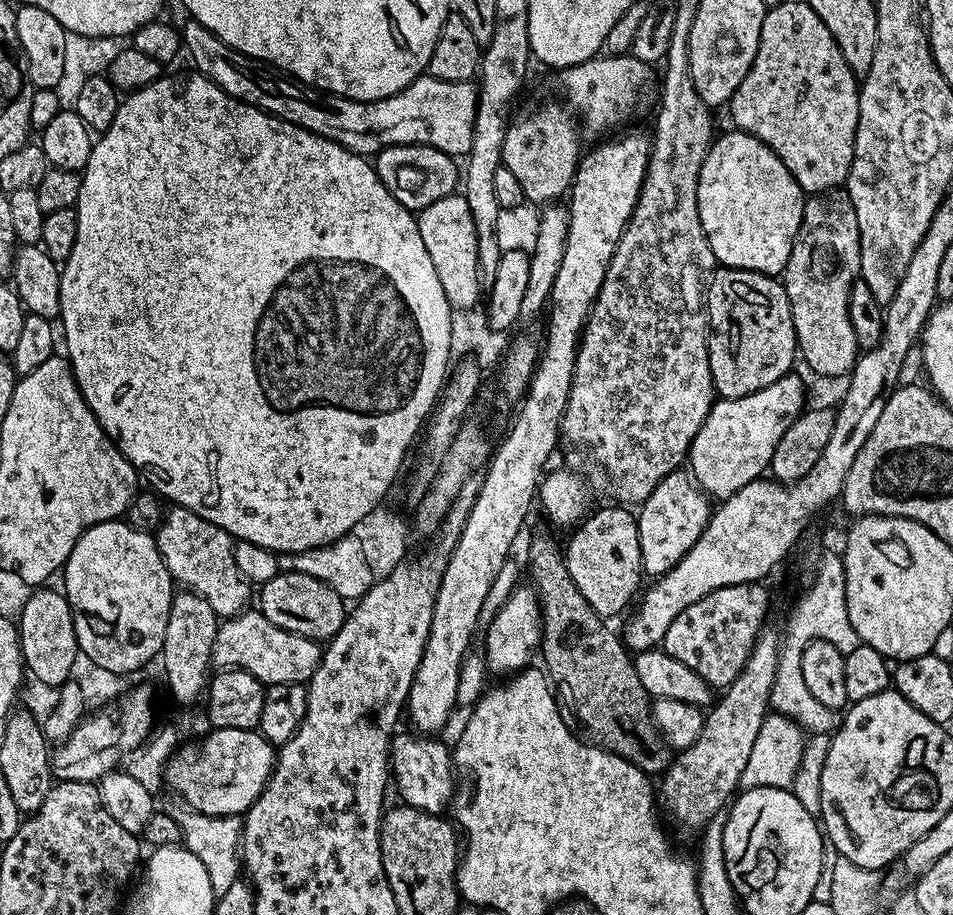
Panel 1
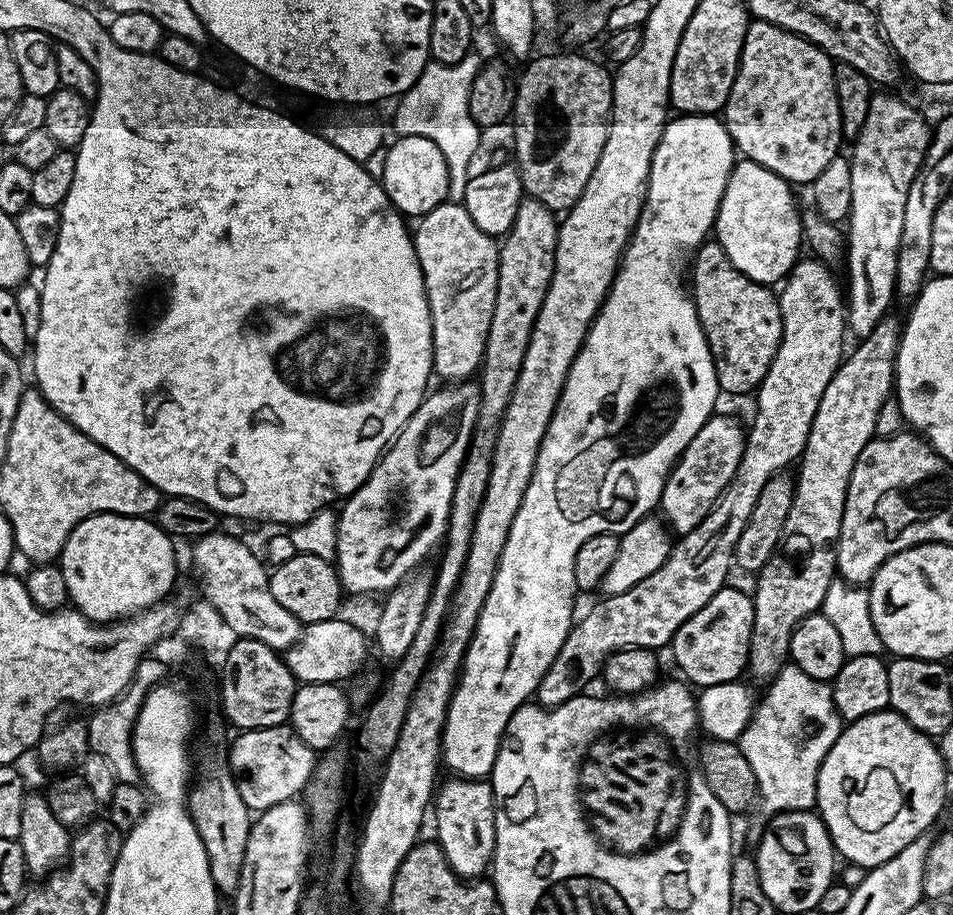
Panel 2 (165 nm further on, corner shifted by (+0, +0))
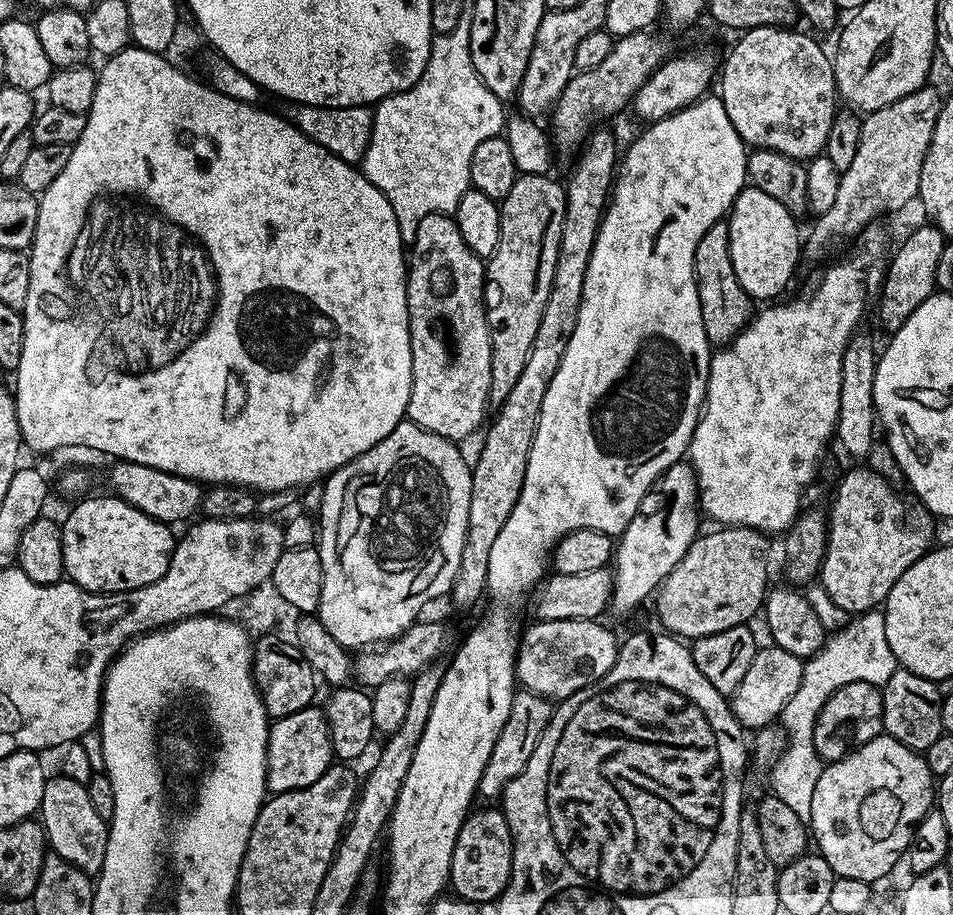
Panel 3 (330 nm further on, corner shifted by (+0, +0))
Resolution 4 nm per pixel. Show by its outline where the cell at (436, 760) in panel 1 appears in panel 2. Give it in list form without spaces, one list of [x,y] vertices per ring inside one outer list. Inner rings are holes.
[[[448,778],[439,785],[434,793],[434,816],[436,812],[435,843],[440,845],[446,862],[461,878],[480,878],[489,871],[494,846],[496,845],[496,810],[498,801],[492,792],[491,783],[487,779],[470,780],[467,778]]]

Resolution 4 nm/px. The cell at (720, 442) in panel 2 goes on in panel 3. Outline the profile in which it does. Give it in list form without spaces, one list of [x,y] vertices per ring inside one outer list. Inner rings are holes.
[[[691,463],[671,464],[660,475],[654,488],[657,508],[653,512],[637,512],[626,530],[620,533],[614,548],[610,608],[620,616],[630,615],[647,596],[649,599],[655,593],[660,583],[670,574],[670,570],[674,570],[674,566],[682,562],[686,550],[690,550],[698,535],[698,493],[696,474]]]

